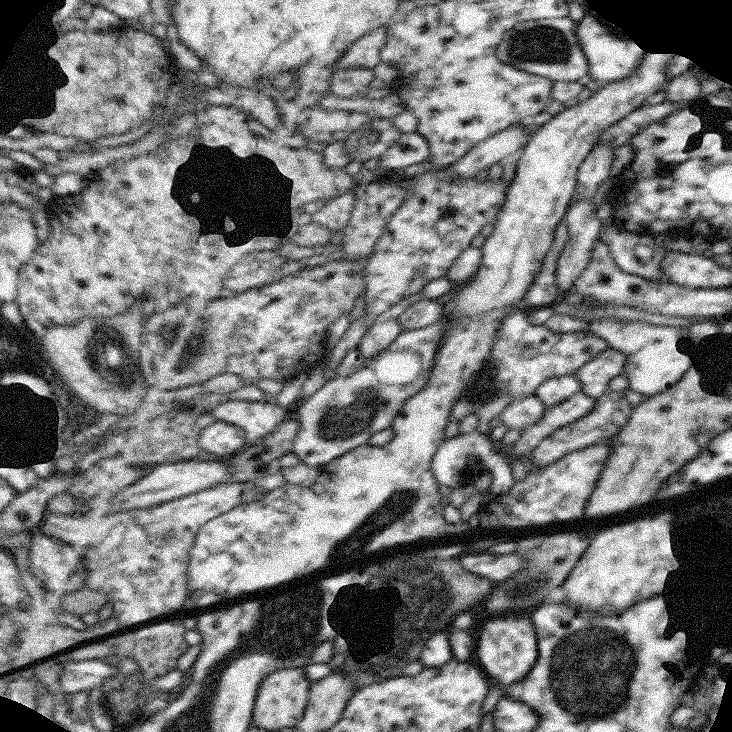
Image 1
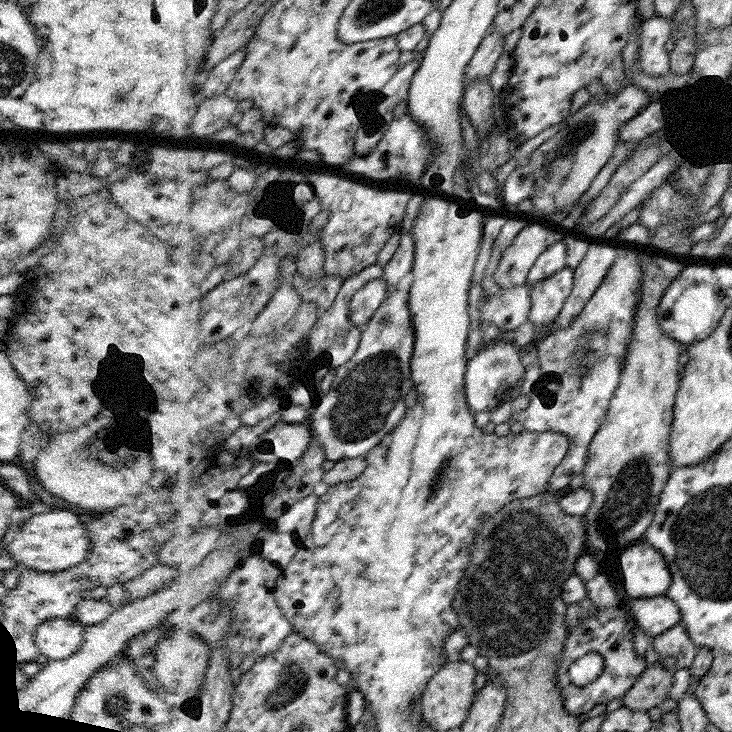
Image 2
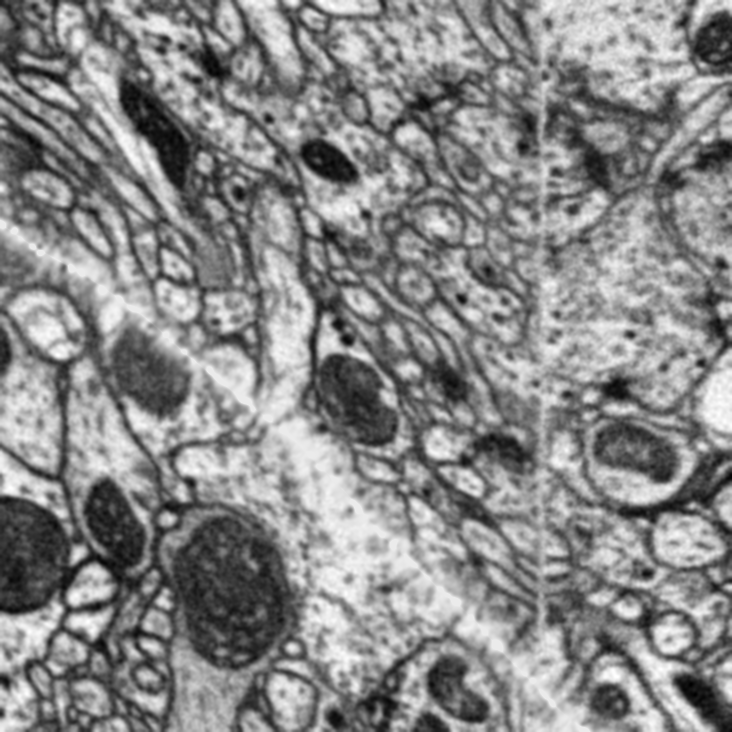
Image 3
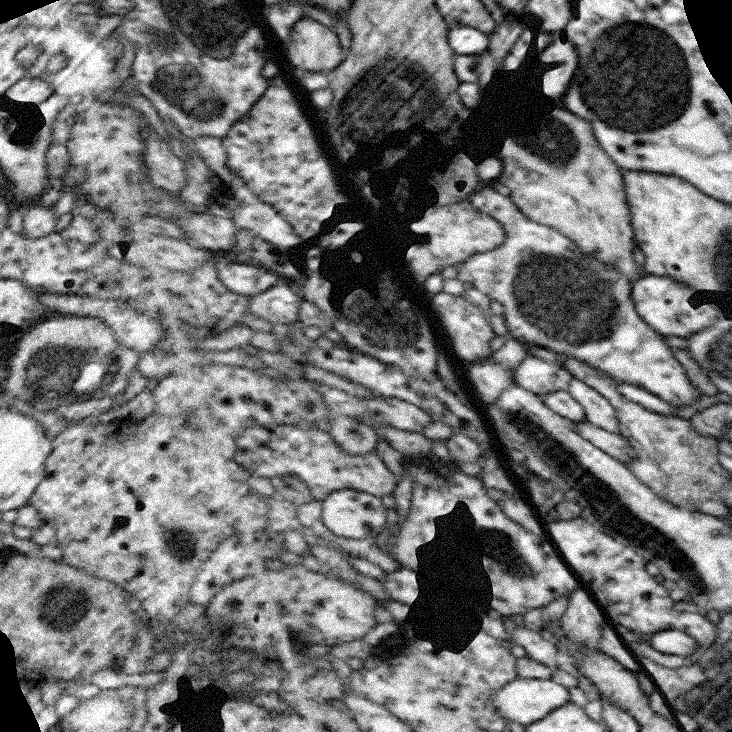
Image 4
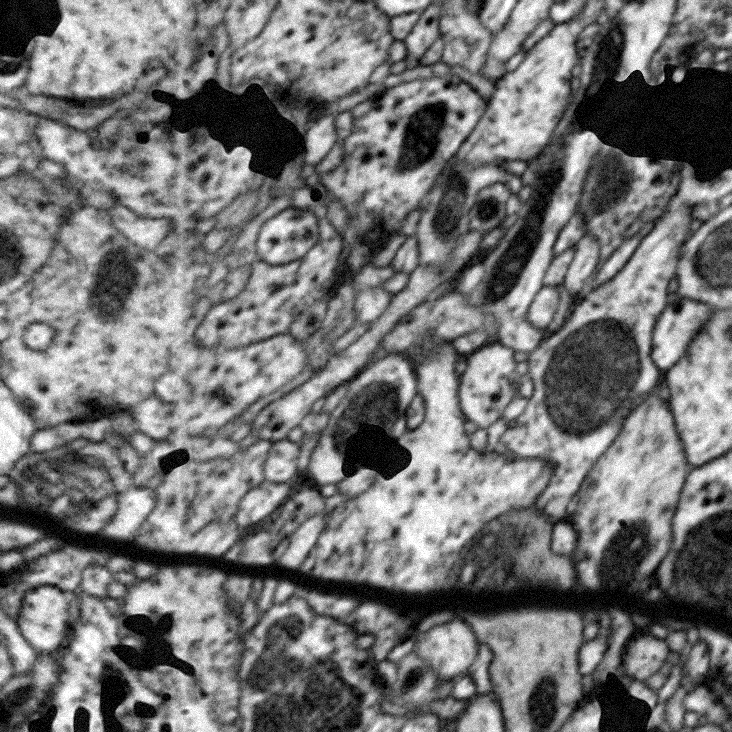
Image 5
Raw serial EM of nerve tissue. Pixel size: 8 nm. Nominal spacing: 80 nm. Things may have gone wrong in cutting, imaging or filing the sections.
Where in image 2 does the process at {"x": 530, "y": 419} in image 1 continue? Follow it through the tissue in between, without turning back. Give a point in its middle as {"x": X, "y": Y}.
{"x": 511, "y": 308}

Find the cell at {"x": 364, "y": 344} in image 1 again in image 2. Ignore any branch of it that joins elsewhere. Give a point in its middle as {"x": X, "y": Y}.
{"x": 365, "y": 301}

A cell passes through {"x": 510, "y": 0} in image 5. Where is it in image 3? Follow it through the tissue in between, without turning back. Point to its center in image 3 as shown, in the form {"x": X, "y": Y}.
{"x": 227, "y": 19}

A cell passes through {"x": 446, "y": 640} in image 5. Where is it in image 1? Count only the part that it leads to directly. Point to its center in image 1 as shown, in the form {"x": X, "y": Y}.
{"x": 280, "y": 699}

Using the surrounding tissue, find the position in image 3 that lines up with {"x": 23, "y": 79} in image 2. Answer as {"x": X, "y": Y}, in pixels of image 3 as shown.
{"x": 698, "y": 56}

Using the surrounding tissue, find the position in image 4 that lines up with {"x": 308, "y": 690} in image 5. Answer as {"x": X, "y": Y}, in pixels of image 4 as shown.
{"x": 208, "y": 51}

